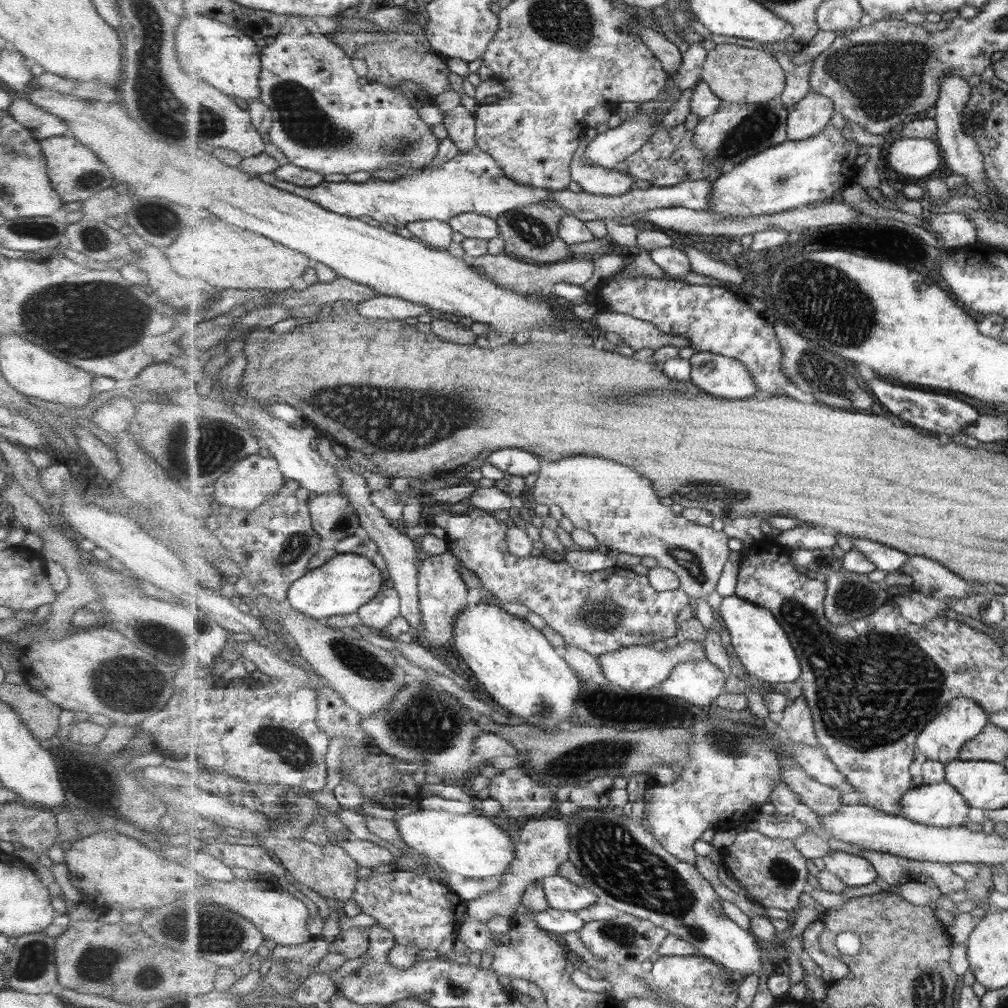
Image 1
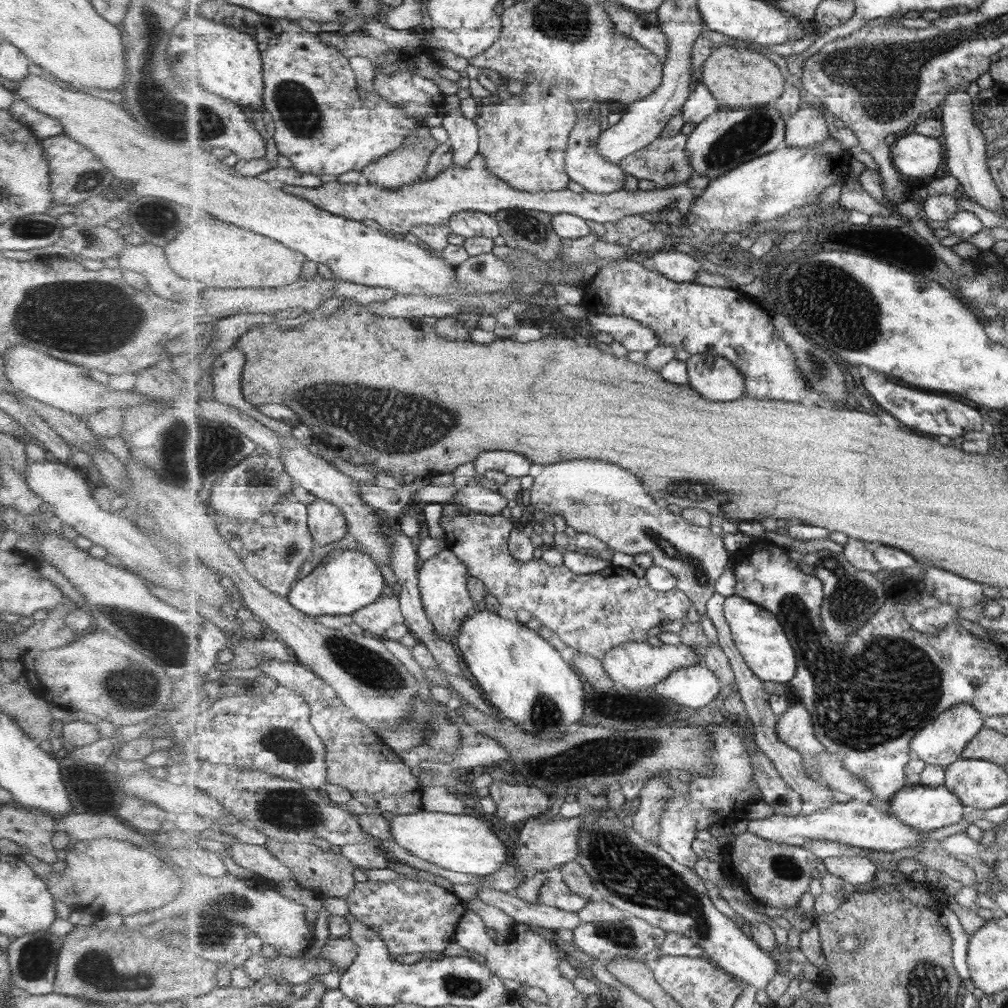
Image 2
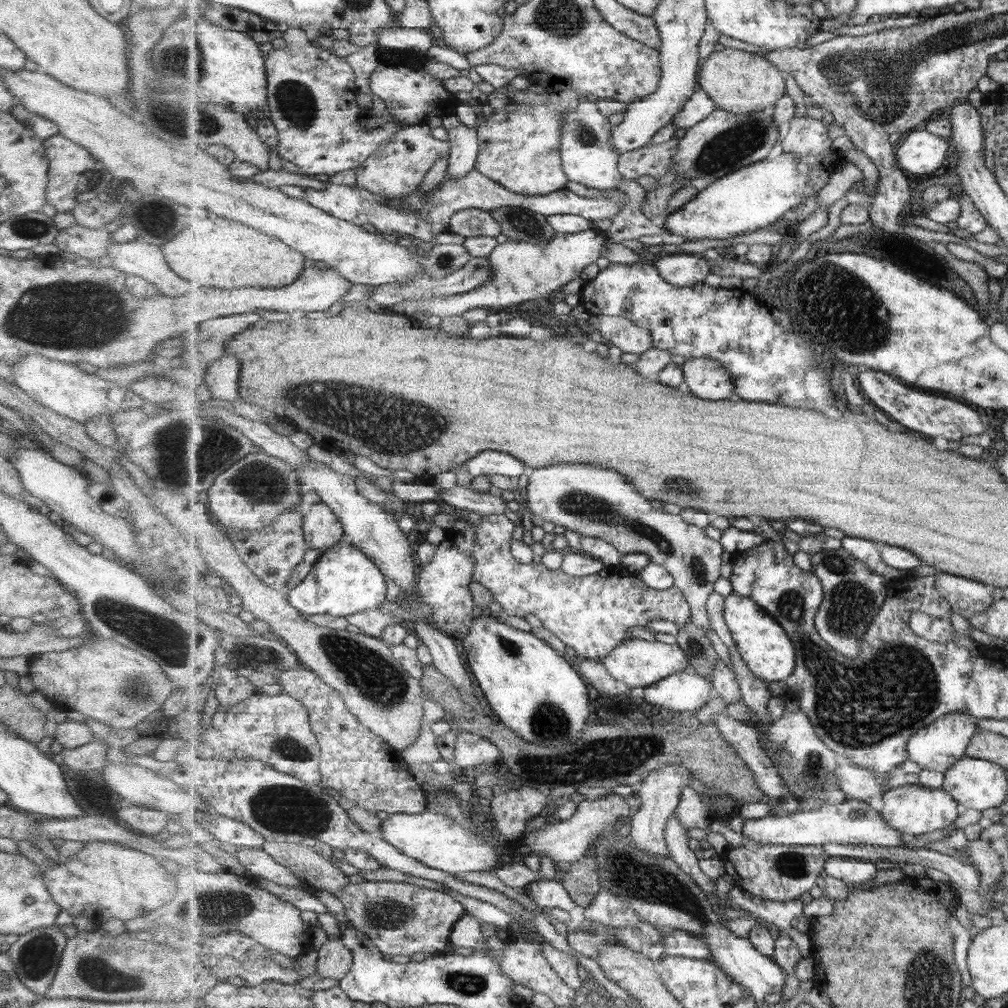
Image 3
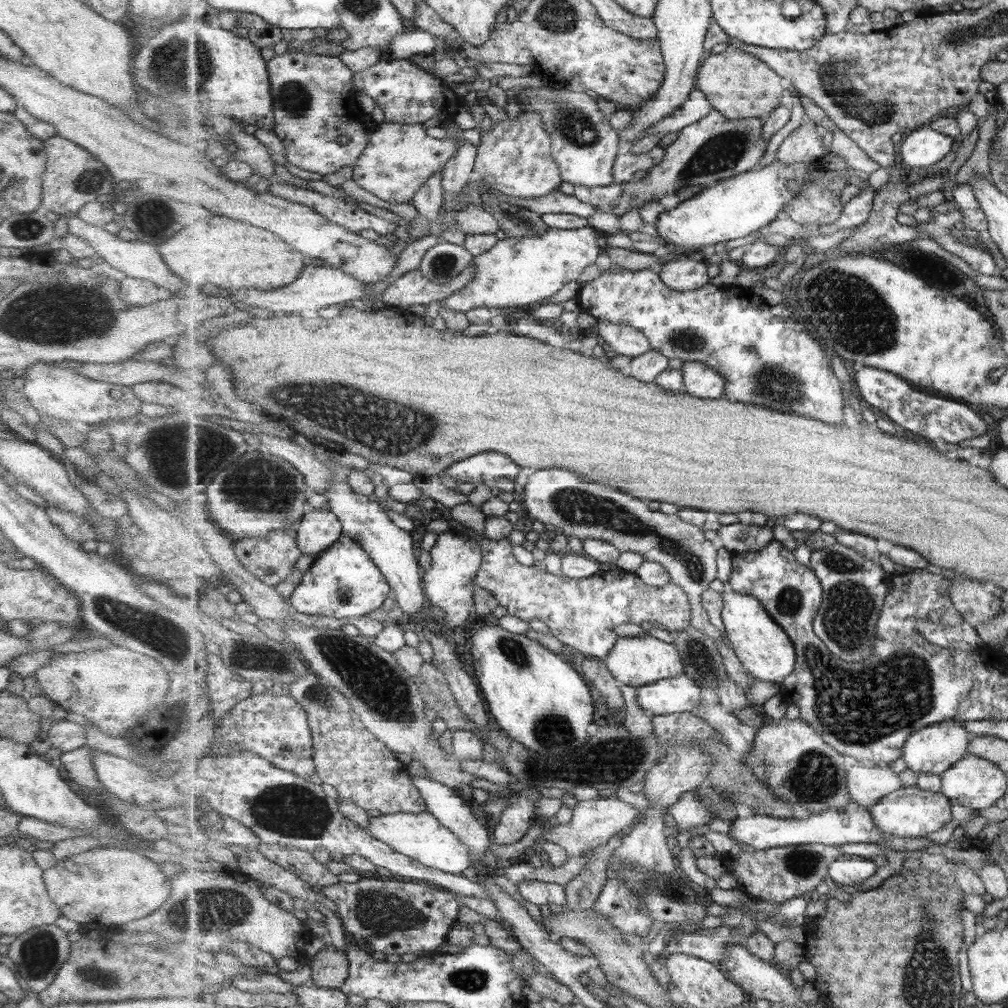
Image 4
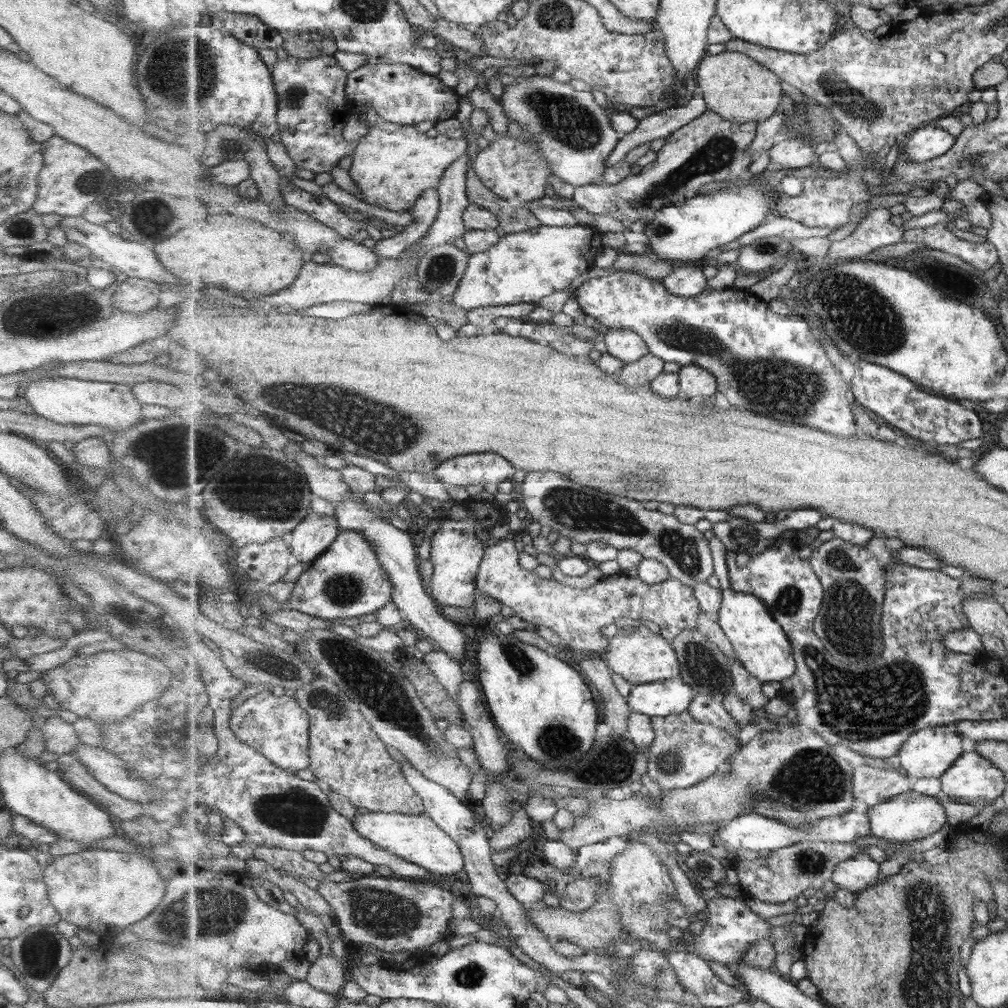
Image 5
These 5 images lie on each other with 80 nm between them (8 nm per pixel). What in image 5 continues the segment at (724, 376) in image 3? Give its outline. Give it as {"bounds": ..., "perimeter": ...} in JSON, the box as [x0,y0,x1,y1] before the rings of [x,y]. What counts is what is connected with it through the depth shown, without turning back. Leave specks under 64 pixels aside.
{"bounds":[678,365,717,399],"perimeter":[[[687,365],[678,370],[680,394],[684,398],[708,399],[717,394],[717,377],[705,368]]]}

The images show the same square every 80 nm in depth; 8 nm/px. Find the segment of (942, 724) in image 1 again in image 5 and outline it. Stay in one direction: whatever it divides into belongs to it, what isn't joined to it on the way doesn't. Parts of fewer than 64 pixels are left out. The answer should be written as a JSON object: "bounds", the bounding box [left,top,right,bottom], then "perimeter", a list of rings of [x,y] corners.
{"bounds":[898,723,963,780],"perimeter":[[[951,723],[914,732],[901,747],[898,757],[900,767],[919,780],[943,777],[963,754],[963,736],[958,733],[957,723]]]}

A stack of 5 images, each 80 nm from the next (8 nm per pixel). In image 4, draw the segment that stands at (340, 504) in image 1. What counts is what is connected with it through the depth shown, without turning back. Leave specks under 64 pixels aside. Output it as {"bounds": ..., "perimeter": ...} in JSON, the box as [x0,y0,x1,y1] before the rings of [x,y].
{"bounds":[297,509,344,558],"perimeter":[[[307,509],[297,524],[297,536],[301,552],[316,558],[332,547],[344,535],[339,517],[330,509]]]}

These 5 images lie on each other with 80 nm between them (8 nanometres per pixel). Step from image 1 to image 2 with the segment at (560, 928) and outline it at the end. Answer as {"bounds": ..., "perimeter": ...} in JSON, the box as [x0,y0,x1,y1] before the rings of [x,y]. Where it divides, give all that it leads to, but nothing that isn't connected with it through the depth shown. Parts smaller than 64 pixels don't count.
{"bounds":[479,887,581,931],"perimeter":[[[489,887],[479,889],[479,899],[510,914],[516,920],[518,928],[531,925],[553,931],[557,928],[572,931],[579,926],[581,919],[577,912],[565,911],[542,903],[533,904],[512,892],[501,892]]]}

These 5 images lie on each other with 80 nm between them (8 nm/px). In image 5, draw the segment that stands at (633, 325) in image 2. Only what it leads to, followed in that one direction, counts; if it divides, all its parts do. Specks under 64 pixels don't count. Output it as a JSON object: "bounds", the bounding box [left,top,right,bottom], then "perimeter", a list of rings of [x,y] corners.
{"bounds":[604,329,650,365],"perimeter":[[[610,329],[604,336],[608,354],[623,361],[625,365],[637,363],[650,354],[649,346],[635,331]]]}

